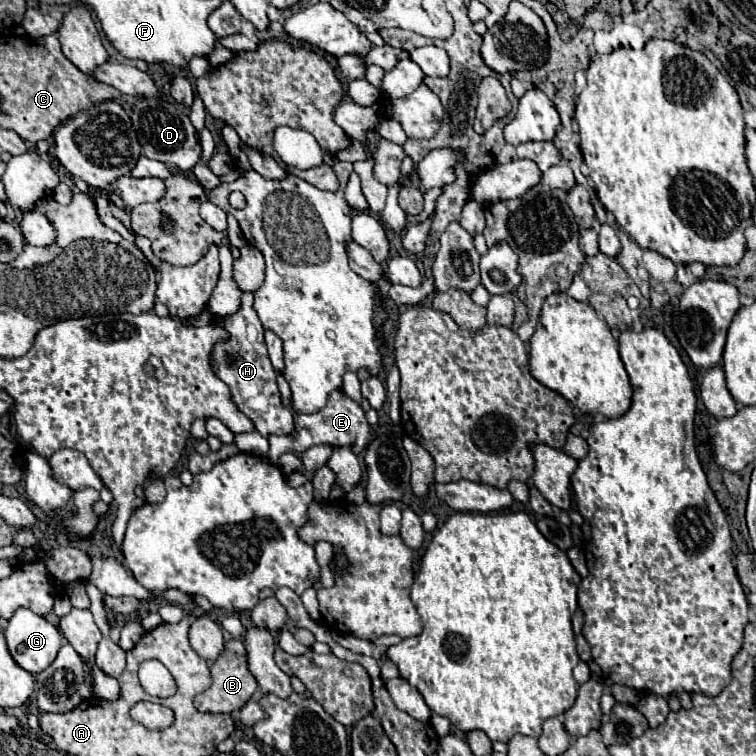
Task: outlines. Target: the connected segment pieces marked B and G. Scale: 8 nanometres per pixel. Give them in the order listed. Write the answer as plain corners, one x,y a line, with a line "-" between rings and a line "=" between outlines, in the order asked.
240,637
232,639
226,643
222,655
210,665
210,673
212,673
212,685
194,697
194,705
198,711
208,711
208,713
232,713
242,709
258,691
258,683
254,679
254,675
248,671
248,663
246,663
246,649
=
20,607
6,627
6,641
14,661
30,671
44,671
62,647
62,633
46,617

